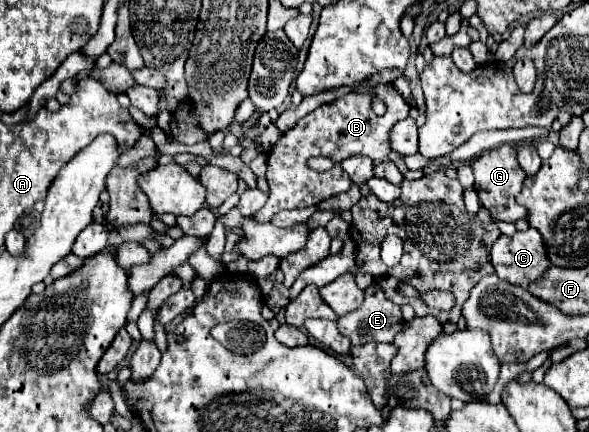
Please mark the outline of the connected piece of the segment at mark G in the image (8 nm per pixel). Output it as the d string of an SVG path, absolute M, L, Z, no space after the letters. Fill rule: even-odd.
M500 145L484 155L480 155L478 159L472 161L472 169L474 169L474 175L476 175L476 183L474 183L474 189L480 197L480 203L484 209L490 211L492 219L494 221L508 221L508 223L514 223L518 219L524 219L526 217L526 207L518 205L516 203L516 195L520 193L522 189L522 183L526 179L526 173L520 169L518 161L516 161L516 149L514 145Z

